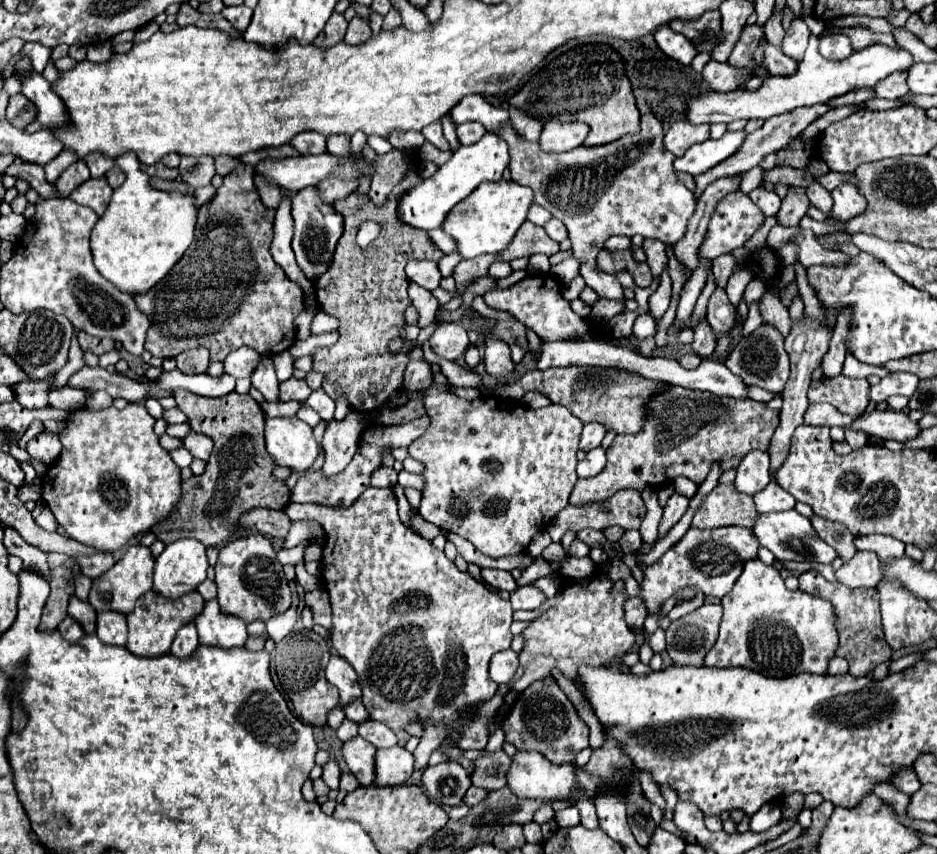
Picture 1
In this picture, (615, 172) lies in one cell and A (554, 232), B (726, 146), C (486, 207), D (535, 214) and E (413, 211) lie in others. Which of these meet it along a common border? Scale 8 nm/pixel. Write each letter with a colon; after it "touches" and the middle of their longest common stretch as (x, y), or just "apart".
A: touches (562, 224)
B: touches (673, 164)
C: touches (526, 186)
D: touches (544, 208)
E: touches (508, 147)

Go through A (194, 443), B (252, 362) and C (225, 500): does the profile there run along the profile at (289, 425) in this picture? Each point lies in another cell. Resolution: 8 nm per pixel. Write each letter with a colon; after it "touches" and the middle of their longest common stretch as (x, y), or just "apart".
A: apart
B: apart
C: touches (264, 443)

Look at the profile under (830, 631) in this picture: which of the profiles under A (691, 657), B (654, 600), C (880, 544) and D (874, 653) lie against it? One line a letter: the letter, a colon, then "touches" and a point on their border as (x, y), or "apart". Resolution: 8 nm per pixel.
A: touches (718, 633)
B: touches (740, 576)
C: apart
D: touches (833, 609)

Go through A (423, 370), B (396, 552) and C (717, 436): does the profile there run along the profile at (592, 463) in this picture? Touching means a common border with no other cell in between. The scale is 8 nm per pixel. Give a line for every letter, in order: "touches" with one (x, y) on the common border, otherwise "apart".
A: apart
B: apart
C: touches (599, 472)

